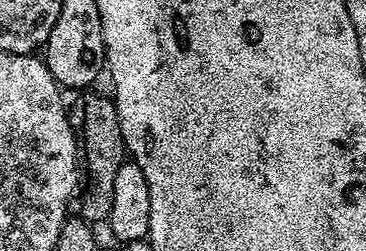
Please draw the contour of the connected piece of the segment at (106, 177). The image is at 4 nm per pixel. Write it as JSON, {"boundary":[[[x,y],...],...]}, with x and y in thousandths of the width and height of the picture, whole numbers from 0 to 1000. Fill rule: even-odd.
{"boundary":[[[232,359],[210,382],[186,418],[189,498],[199,506],[199,546],[210,554],[210,645],[216,681],[210,689],[210,761],[199,769],[194,801],[197,857],[227,869],[246,884],[295,880],[298,841],[303,837],[303,785],[314,757],[314,689],[325,661],[347,629],[342,570],[325,518],[325,470],[320,466],[320,430],[295,378],[273,382],[265,359]]]}

